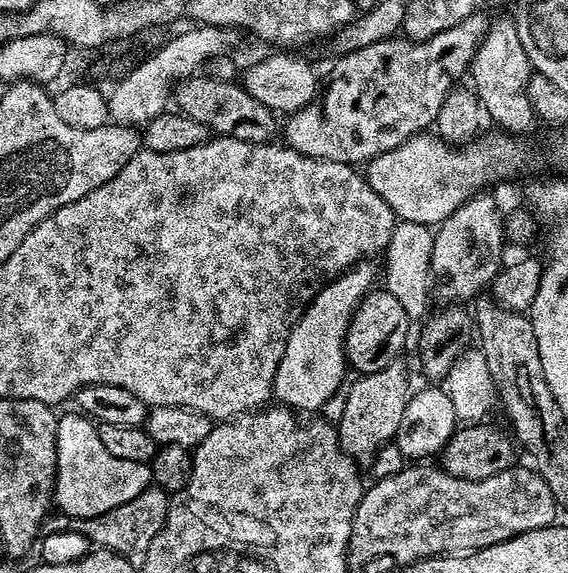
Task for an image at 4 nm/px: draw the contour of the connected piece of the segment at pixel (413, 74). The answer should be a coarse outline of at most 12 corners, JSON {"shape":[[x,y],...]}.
{"shape":[[480,25],[340,54],[286,116],[298,155],[366,164],[434,124]]}

